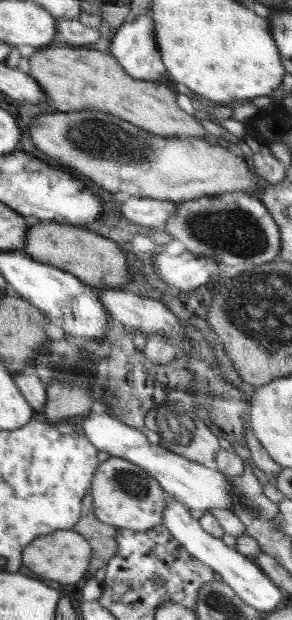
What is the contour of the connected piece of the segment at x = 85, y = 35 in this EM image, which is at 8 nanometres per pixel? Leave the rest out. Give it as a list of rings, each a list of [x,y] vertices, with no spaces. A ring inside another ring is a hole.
[[[79,17],[76,18],[60,18],[56,21],[56,34],[54,40],[48,45],[64,46],[68,44],[72,47],[90,46],[99,40],[99,30],[83,26],[79,21]]]

